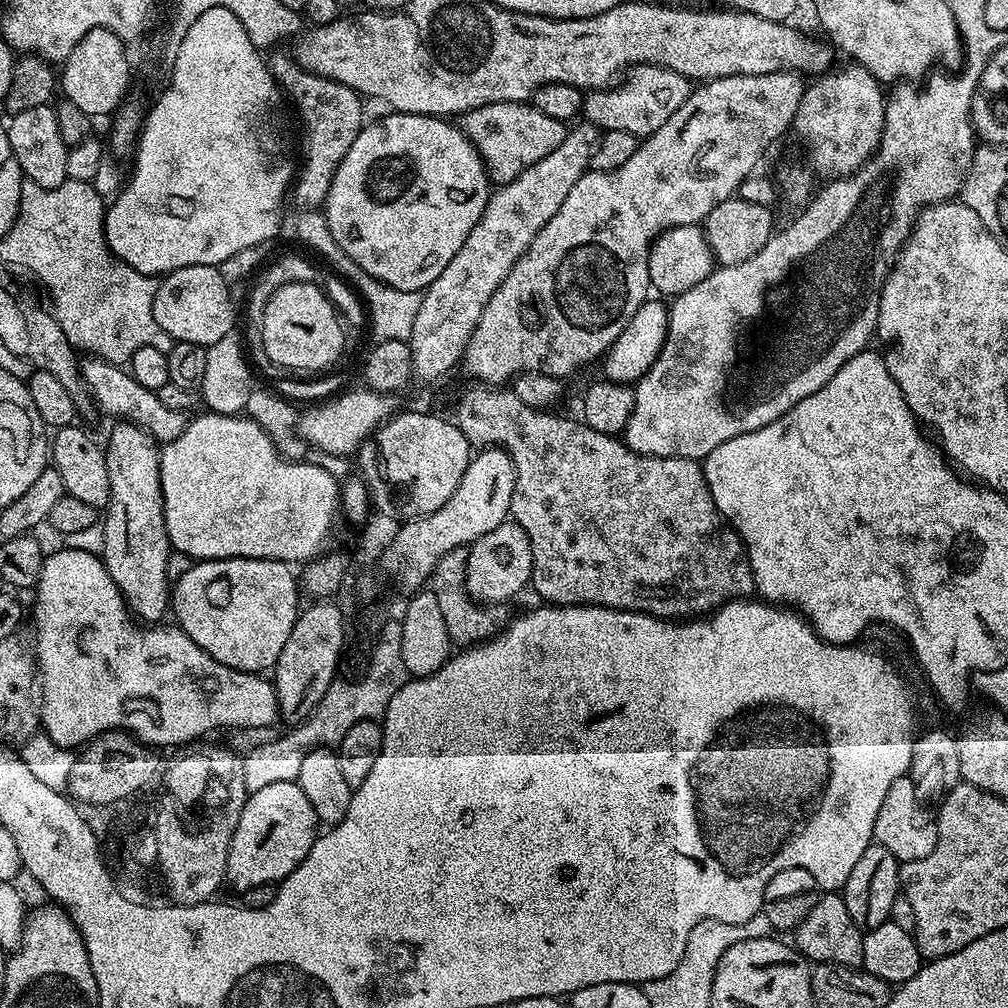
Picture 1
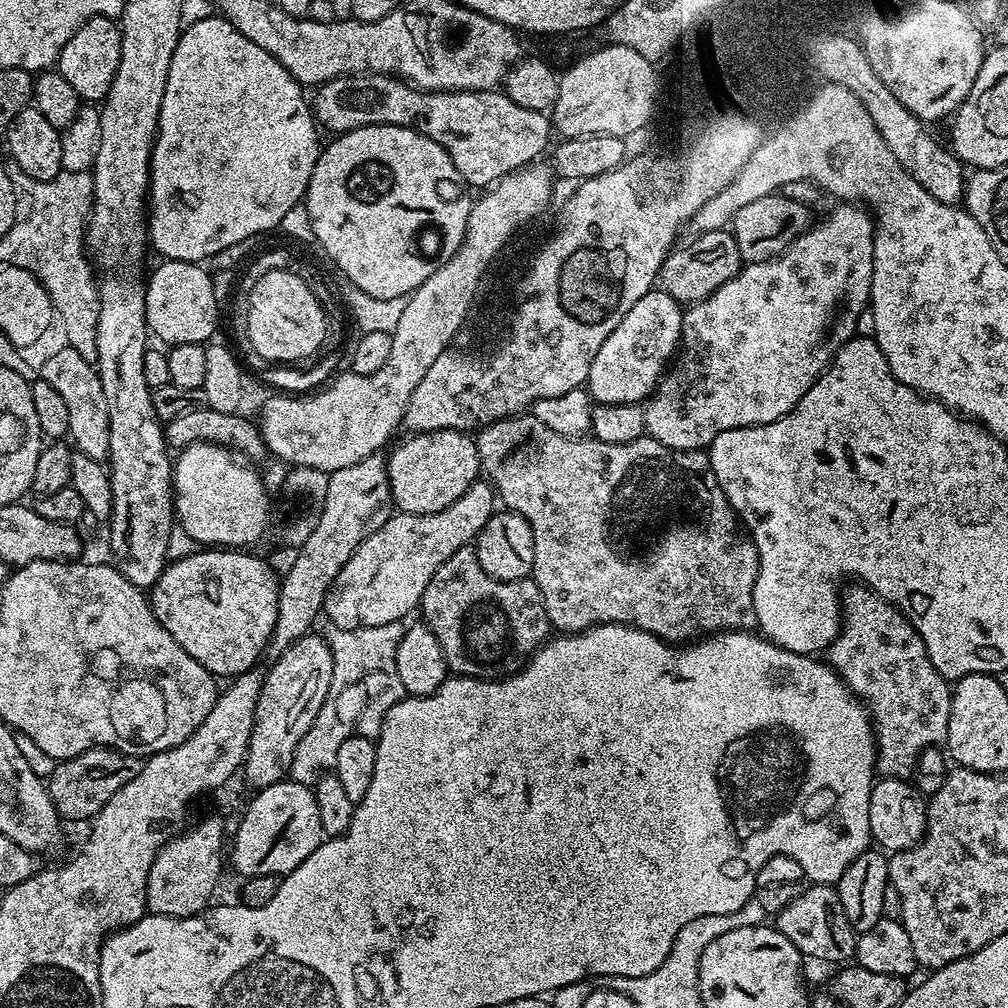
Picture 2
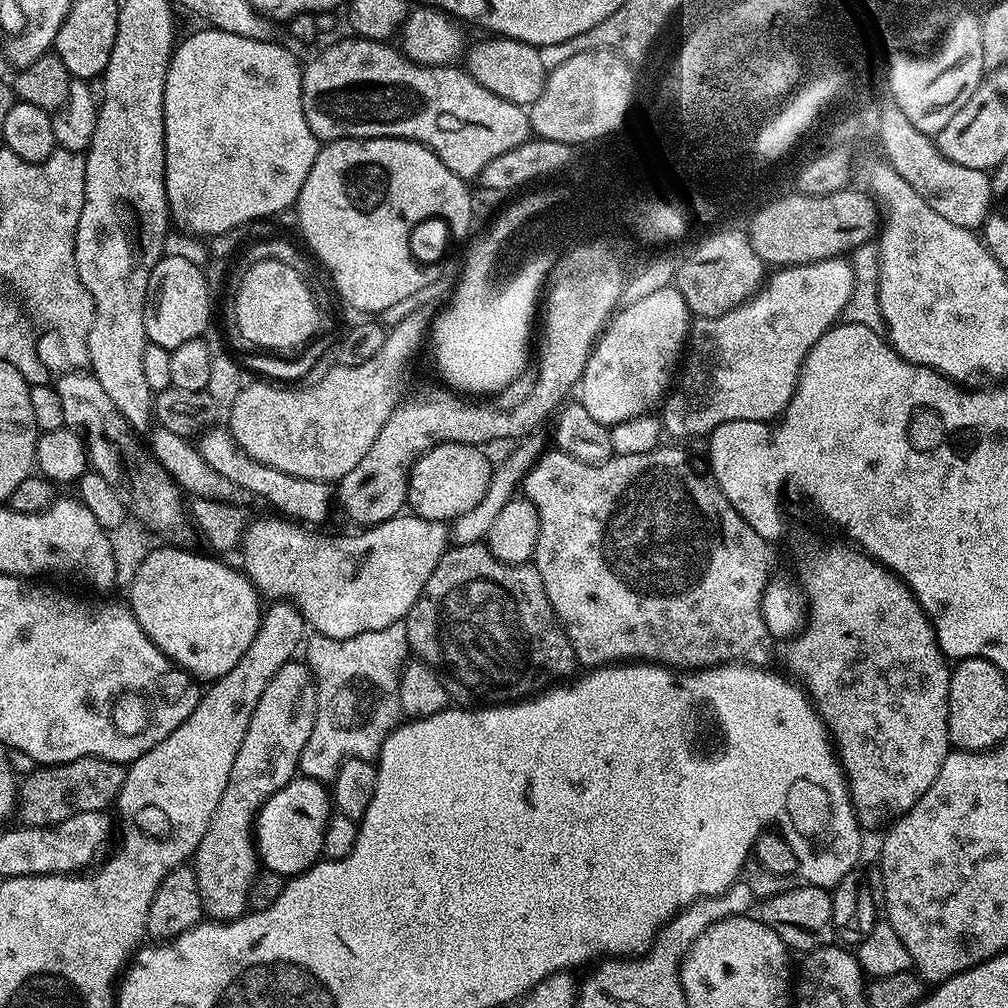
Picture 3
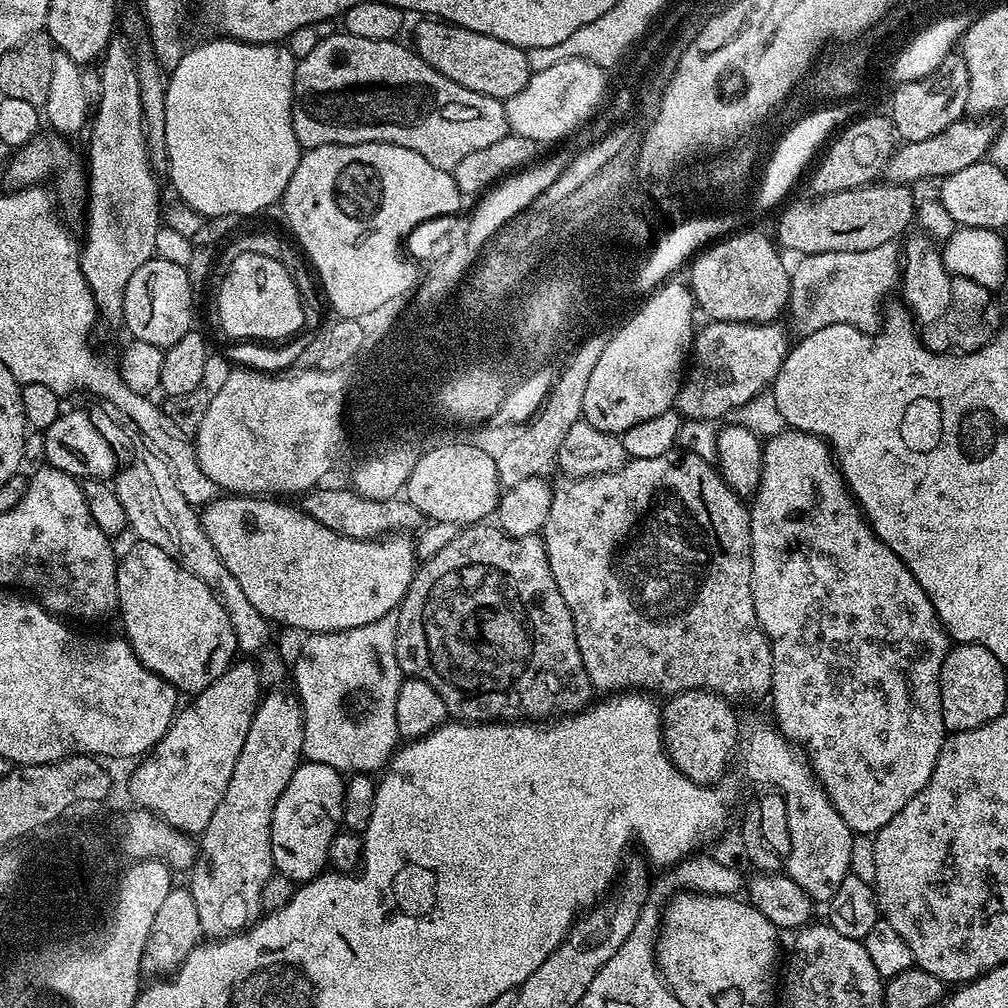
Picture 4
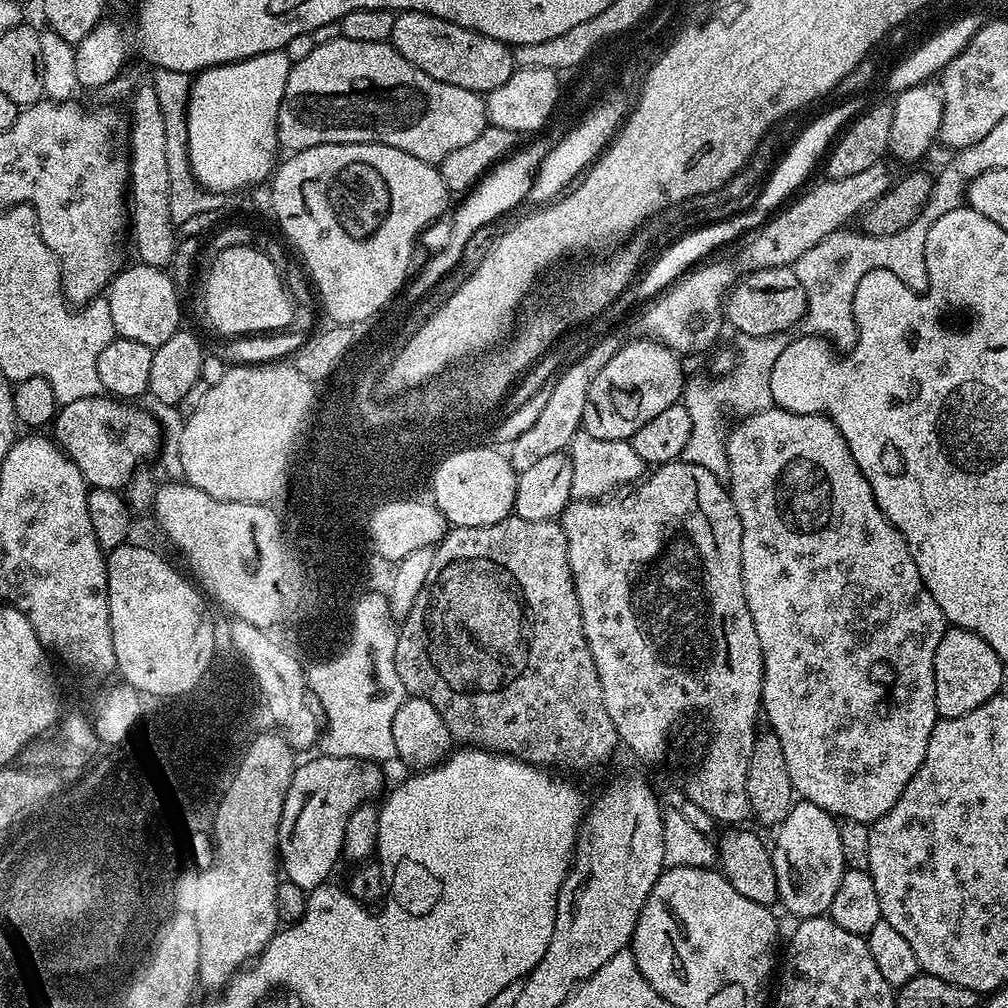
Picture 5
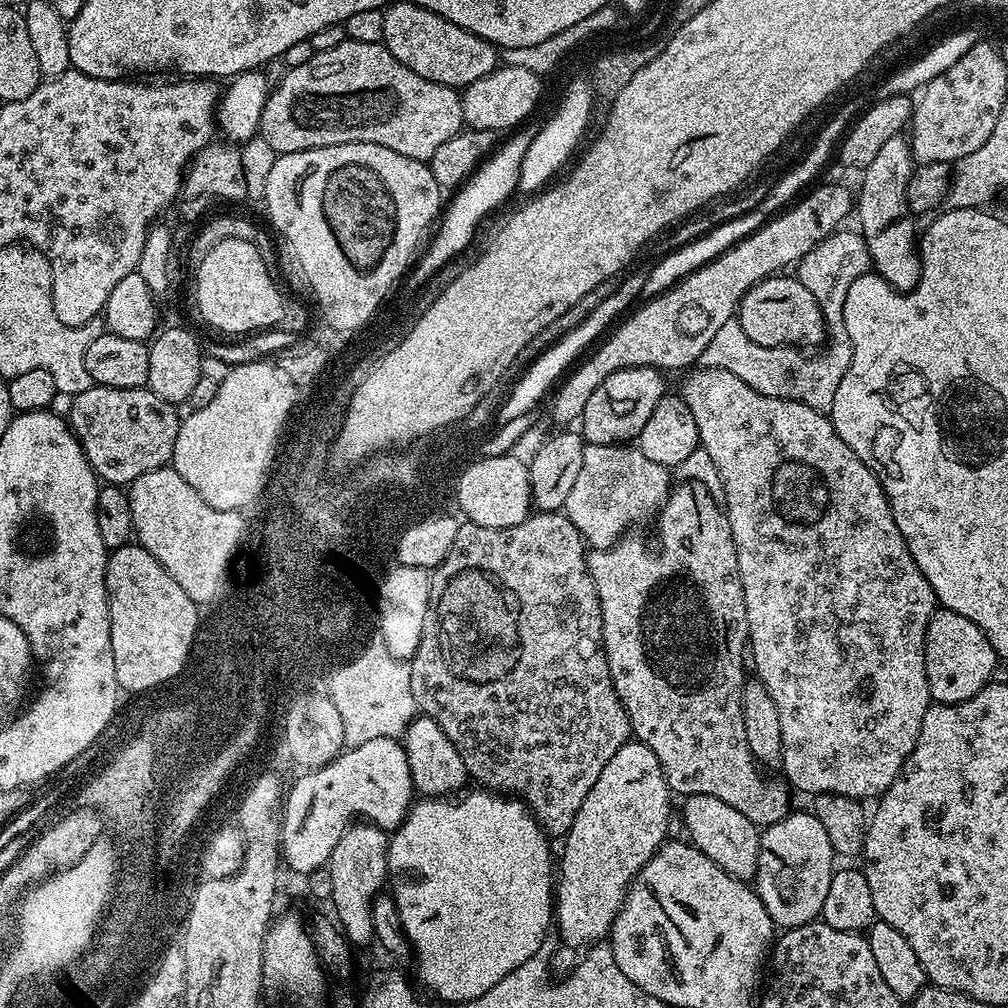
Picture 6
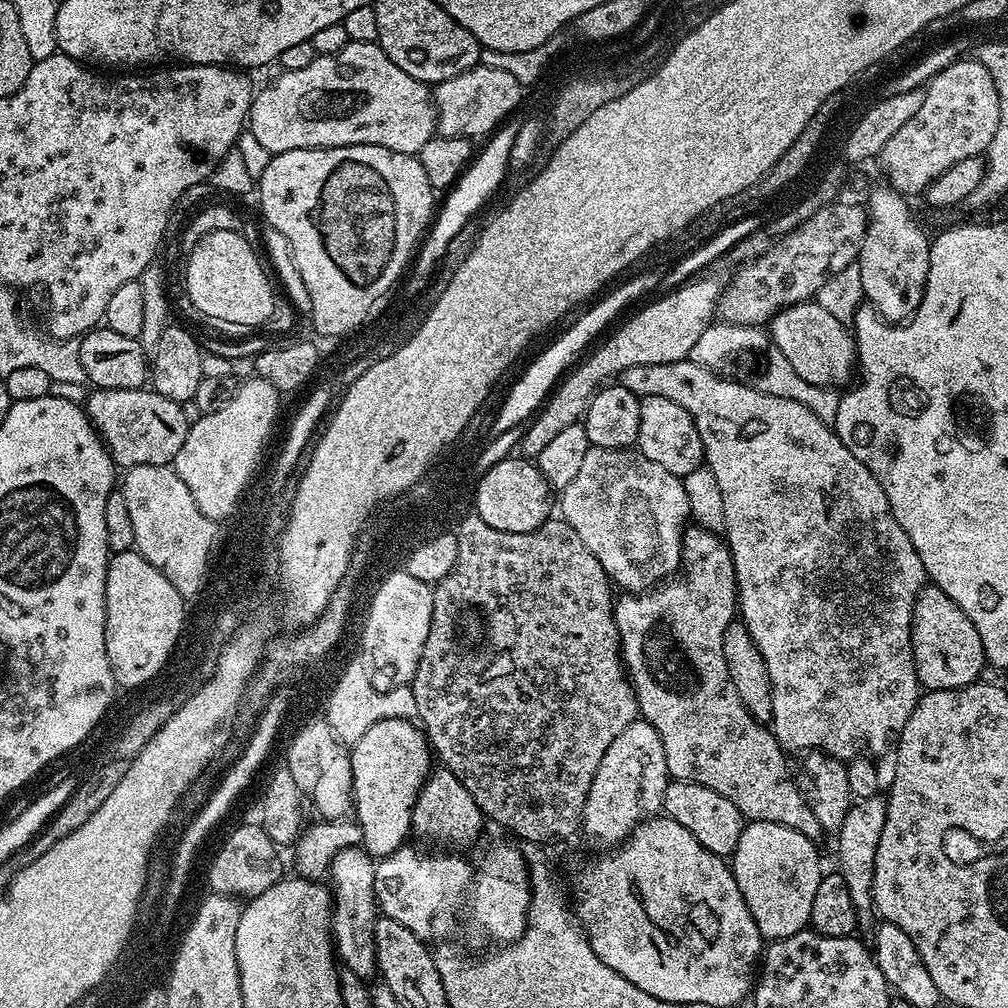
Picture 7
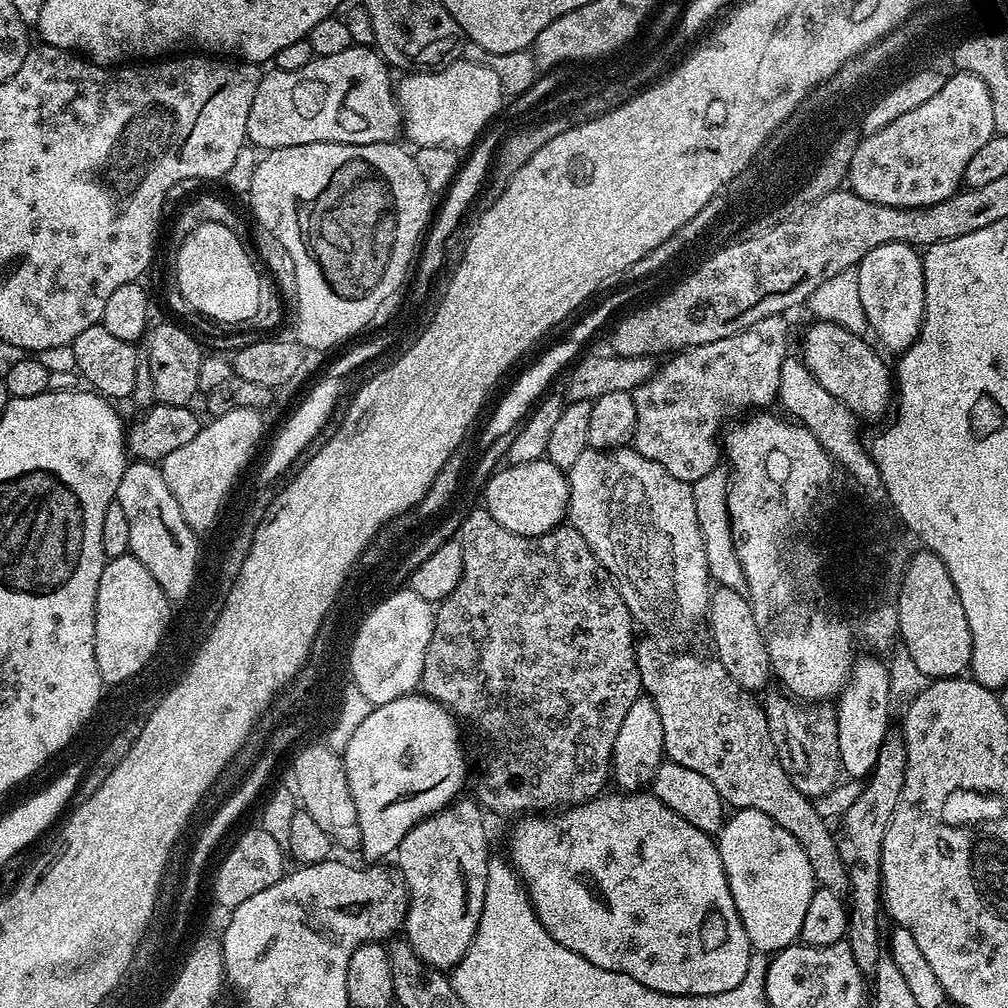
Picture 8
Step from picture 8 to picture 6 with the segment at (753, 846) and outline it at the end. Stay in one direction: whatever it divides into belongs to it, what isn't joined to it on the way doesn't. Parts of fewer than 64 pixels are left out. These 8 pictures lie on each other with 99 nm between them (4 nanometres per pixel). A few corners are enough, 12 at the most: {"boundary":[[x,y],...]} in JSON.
{"boundary":[[811,811],[761,831],[754,891],[773,925],[819,917],[829,835]]}

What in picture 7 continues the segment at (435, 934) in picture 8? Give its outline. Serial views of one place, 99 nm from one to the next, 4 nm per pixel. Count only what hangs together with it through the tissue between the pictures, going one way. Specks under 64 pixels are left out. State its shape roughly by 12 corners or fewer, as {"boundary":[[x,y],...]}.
{"boundary":[[448,768],[428,773],[412,807],[424,840],[472,844],[478,802]]}

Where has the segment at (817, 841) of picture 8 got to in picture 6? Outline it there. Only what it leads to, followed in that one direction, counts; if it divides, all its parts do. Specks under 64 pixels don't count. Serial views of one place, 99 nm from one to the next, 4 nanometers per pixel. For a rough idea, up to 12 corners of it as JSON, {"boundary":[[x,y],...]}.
{"boundary":[[685,480],[587,553],[632,736],[757,826],[727,511]]}

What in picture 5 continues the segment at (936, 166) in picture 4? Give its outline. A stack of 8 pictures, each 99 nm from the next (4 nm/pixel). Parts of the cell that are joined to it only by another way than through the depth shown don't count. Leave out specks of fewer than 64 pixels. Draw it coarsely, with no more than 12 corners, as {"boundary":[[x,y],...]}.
{"boundary":[[881,162],[821,179],[751,237],[747,267],[787,268],[888,191]]}

